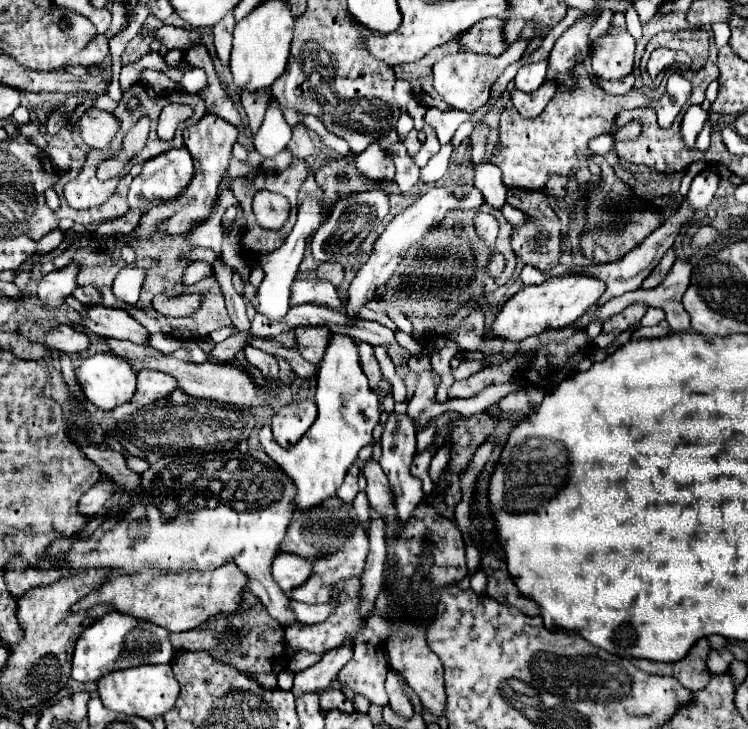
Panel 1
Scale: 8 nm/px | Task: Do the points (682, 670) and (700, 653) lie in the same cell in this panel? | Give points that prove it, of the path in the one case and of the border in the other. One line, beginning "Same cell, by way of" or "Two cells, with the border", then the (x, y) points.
Same cell, by way of (692, 660)

